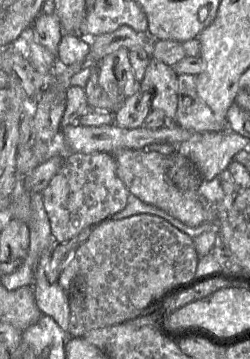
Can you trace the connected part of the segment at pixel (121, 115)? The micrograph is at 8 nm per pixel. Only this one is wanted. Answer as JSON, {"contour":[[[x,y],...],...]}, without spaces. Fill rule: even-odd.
{"contour":[[[137,83],[134,92],[114,112],[114,124],[121,128],[142,127],[152,110],[151,97],[150,91],[143,90],[141,83]]]}

